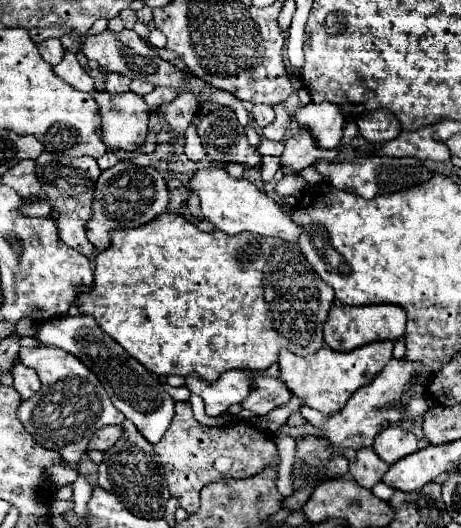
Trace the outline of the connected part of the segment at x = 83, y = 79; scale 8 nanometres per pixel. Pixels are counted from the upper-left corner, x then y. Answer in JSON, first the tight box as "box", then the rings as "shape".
{"box":[54,52,94,92],"shape":[[[70,52],[64,54],[64,60],[60,66],[54,66],[54,74],[82,92],[94,92],[94,80],[86,74],[86,70],[78,64],[76,56]]]}

